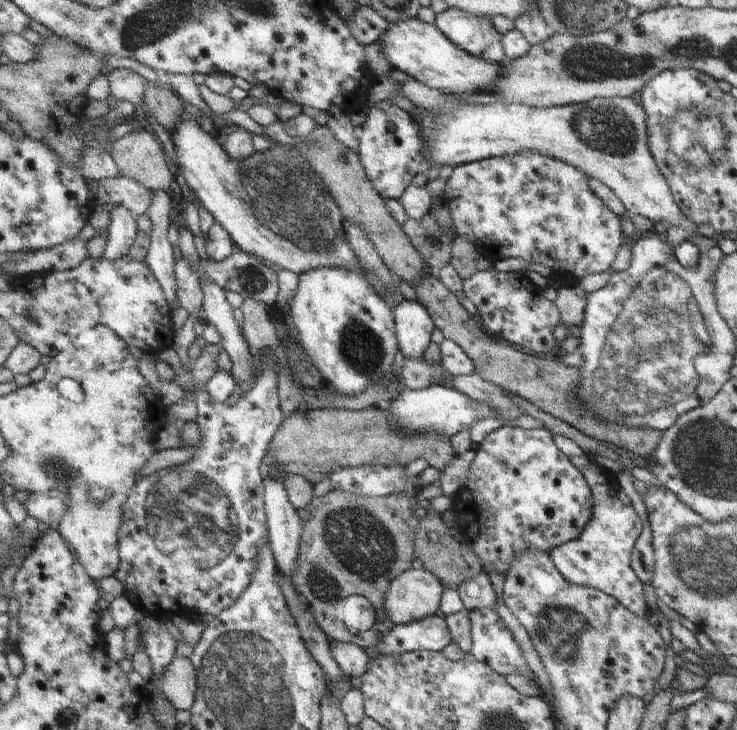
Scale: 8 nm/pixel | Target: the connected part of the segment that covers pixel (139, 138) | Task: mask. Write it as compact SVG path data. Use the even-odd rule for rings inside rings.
M143 126L143 132L133 131L131 134L117 139L113 144L111 156L117 162L122 176L133 178L134 181L152 191L163 190L170 193L169 188L171 188L171 182L173 182L174 170L167 168L163 147L155 140L155 137L153 133L145 132L145 126Z

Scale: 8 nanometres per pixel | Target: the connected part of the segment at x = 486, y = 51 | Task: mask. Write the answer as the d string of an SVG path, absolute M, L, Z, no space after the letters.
M446 8L435 16L435 26L447 35L447 38L477 58L487 62L507 61L506 47L503 46L503 34L495 28L492 18L475 16L459 8Z

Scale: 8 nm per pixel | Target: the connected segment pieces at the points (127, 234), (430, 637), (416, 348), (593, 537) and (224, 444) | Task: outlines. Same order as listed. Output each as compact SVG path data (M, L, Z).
M114 204L110 211L111 224L108 228L108 241L101 256L110 260L119 260L129 252L137 236L136 216L121 204Z
M435 615L405 625L395 625L377 646L378 655L391 656L419 650L442 651L453 643L445 616Z
M403 298L394 309L399 346L404 358L421 359L432 343L436 329L430 311L418 299Z
M589 455L571 456L570 461L589 483L593 495L593 516L577 538L549 550L559 574L571 583L591 587L611 595L623 608L644 618L649 612L643 597L643 585L629 567L629 554L641 532L641 520L623 493L613 472L599 466Z
M267 348L266 350L261 350L261 352L263 352L263 362L261 362L261 371L257 382L253 386L253 390L249 390L247 394L242 395L240 402L235 406L231 406L230 403L225 401L215 402L215 398L207 392L207 386L203 386L203 388L199 388L195 392L195 404L198 406L198 417L195 422L198 425L198 432L202 439L197 445L193 460L189 460L187 464L161 469L155 474L146 476L135 486L135 490L131 490L131 496L127 497L126 509L123 510L122 528L118 534L119 552L122 561L115 576L125 587L123 595L133 602L138 610L138 615L143 612L145 616L157 616L162 619L165 619L168 615L188 618L190 615L201 612L201 614L207 613L212 618L216 618L232 606L235 606L235 602L239 602L239 598L253 586L255 574L259 570L259 550L263 550L263 546L267 546L267 542L270 542L270 528L266 514L266 503L264 502L266 486L259 468L261 468L261 464L268 462L267 451L270 448L271 441L274 440L275 433L278 433L279 428L283 426L285 417L279 400L277 366L273 362L273 350Z

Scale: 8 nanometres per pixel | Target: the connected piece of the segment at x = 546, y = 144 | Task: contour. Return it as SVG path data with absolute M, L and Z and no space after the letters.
M416 78L401 82L401 92L405 98L414 102L419 108L425 108L435 118L435 134L433 140L426 141L430 148L430 162L433 166L459 166L473 161L485 160L519 152L539 152L550 155L551 158L559 159L559 162L574 166L582 170L589 178L597 179L609 187L609 190L621 201L630 215L639 214L650 220L652 224L663 222L665 226L677 226L693 236L699 235L697 226L689 218L681 214L673 197L669 192L667 183L649 150L647 150L647 128L645 128L645 112L639 102L631 96L625 98L591 98L590 101L579 104L567 104L565 106L551 107L546 109L531 108L522 104L503 104L495 102L487 106L463 102L448 91L437 90L419 82Z

